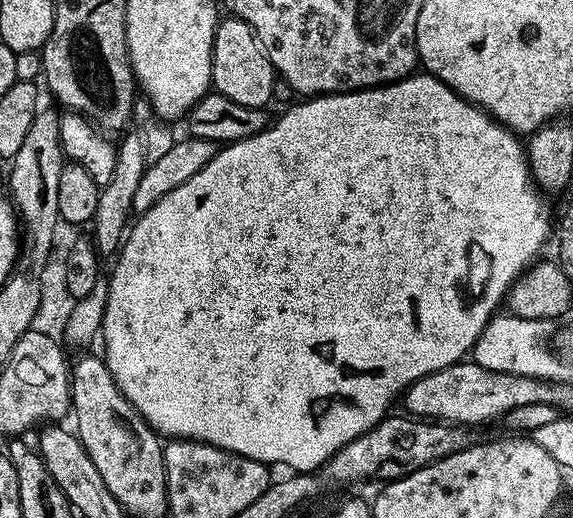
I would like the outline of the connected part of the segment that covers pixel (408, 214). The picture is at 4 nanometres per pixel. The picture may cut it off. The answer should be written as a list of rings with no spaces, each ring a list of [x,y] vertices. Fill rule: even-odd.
[[[412,73],[406,79],[399,79],[396,83],[384,83],[382,87],[366,87],[363,91],[342,91],[340,95],[307,97],[288,106],[284,111],[287,112],[276,123],[274,120],[266,131],[248,139],[228,143],[222,149],[216,150],[213,161],[209,161],[209,165],[205,165],[201,173],[189,177],[185,185],[177,185],[177,189],[165,193],[165,197],[161,197],[148,211],[138,216],[135,228],[133,223],[126,232],[121,250],[114,260],[115,272],[110,272],[109,275],[109,295],[108,303],[104,307],[101,343],[103,341],[102,354],[105,356],[113,381],[121,389],[123,396],[139,410],[139,415],[152,431],[163,437],[194,439],[200,443],[209,443],[214,447],[220,447],[222,451],[232,451],[268,465],[280,463],[283,467],[291,467],[287,469],[292,472],[302,473],[315,471],[325,460],[332,459],[349,441],[353,441],[358,435],[364,435],[382,419],[388,418],[390,411],[387,410],[390,409],[391,402],[395,398],[396,402],[407,388],[412,387],[421,377],[437,373],[454,363],[462,363],[474,352],[475,343],[481,337],[485,325],[500,310],[515,280],[540,258],[539,250],[551,235],[551,207],[546,203],[548,200],[544,192],[535,186],[535,181],[531,177],[531,166],[527,163],[527,153],[520,136],[492,119],[486,111],[482,111],[468,99],[462,99],[436,75]]]

